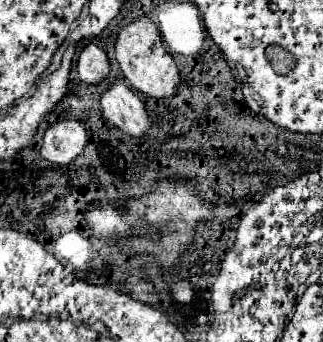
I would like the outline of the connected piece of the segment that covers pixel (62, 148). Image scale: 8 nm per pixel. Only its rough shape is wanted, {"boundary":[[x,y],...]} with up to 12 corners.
{"boundary":[[76,120],[52,124],[40,156],[68,164],[82,152],[86,130]]}

